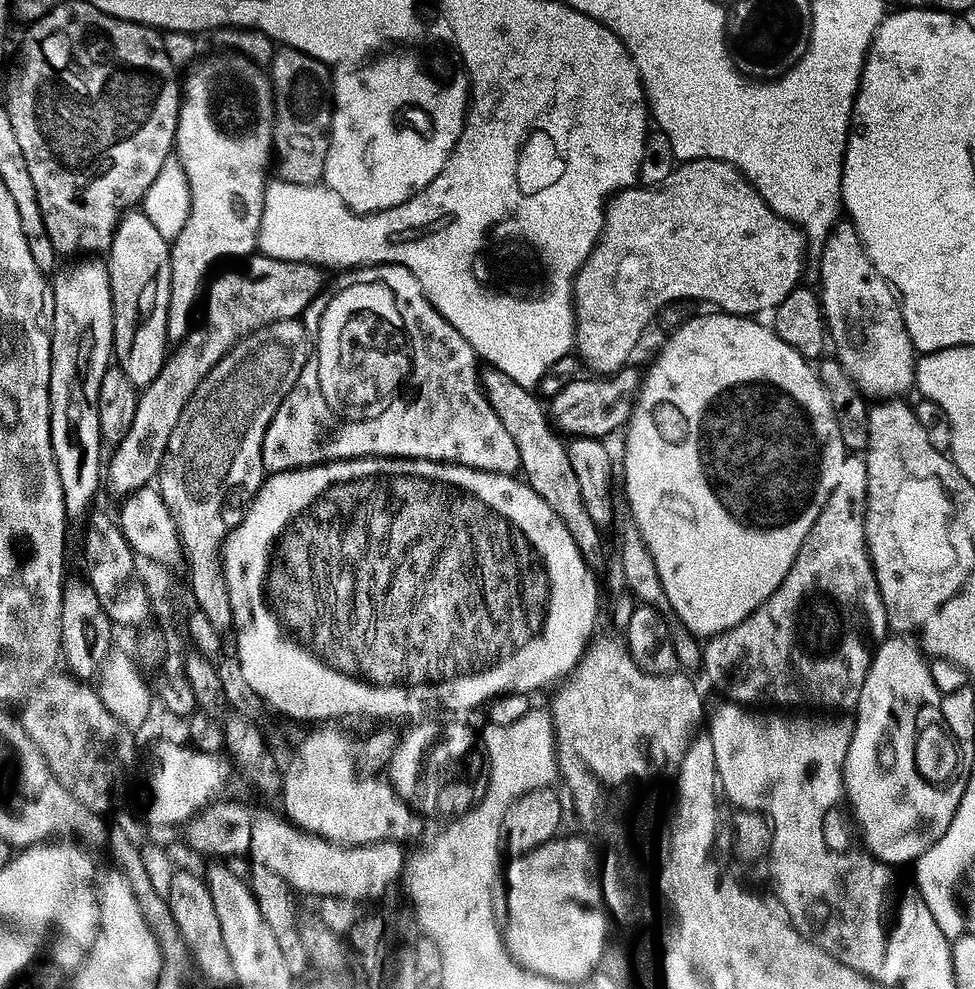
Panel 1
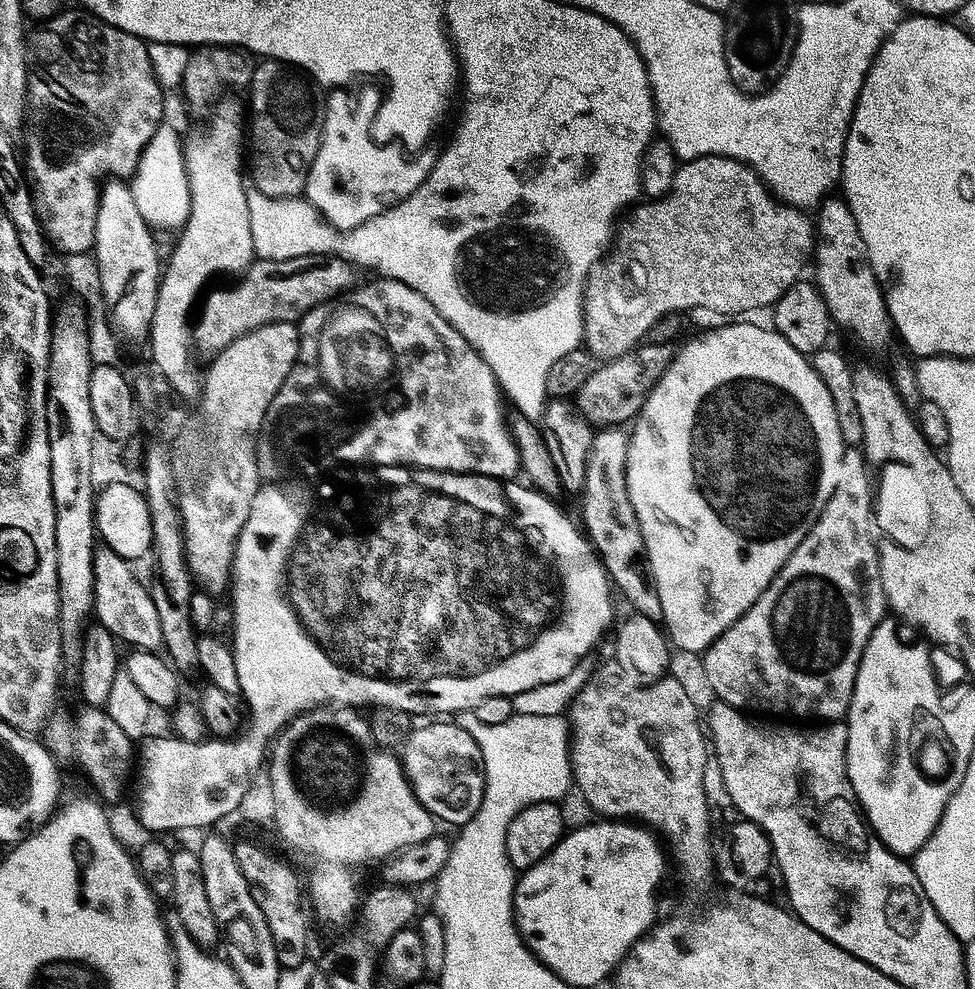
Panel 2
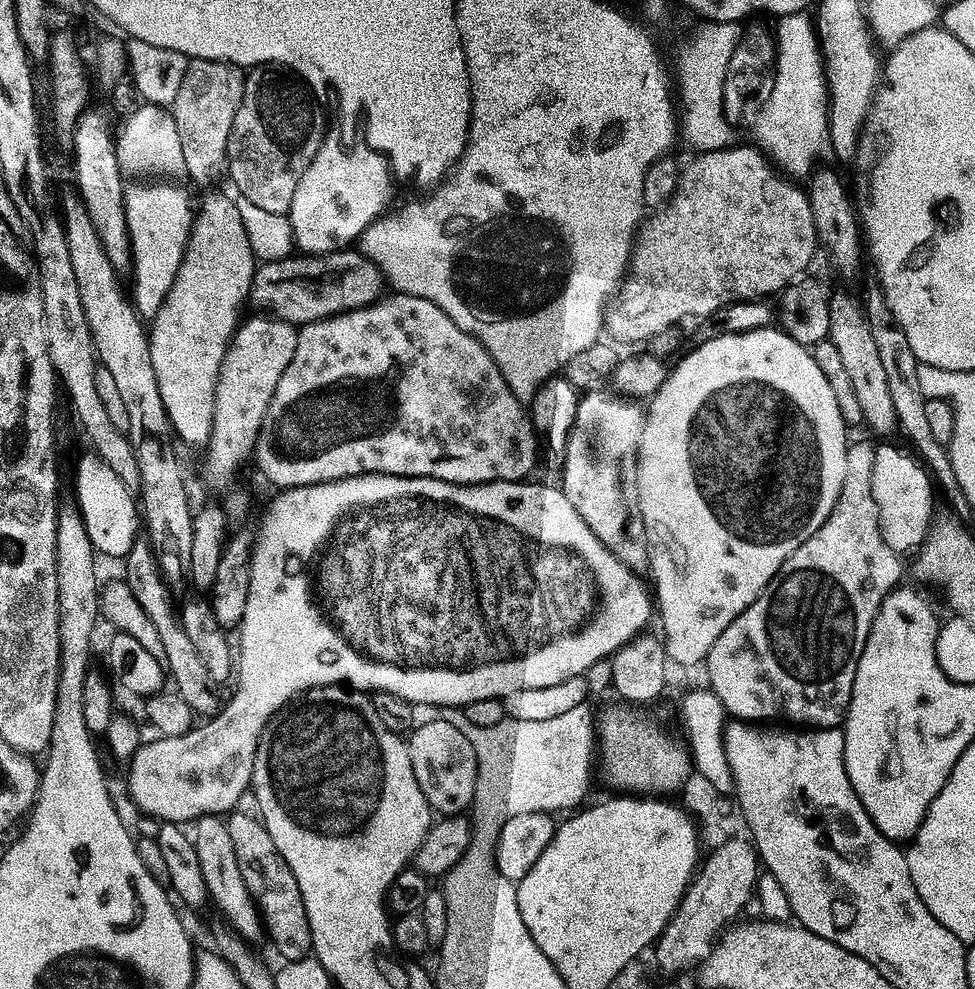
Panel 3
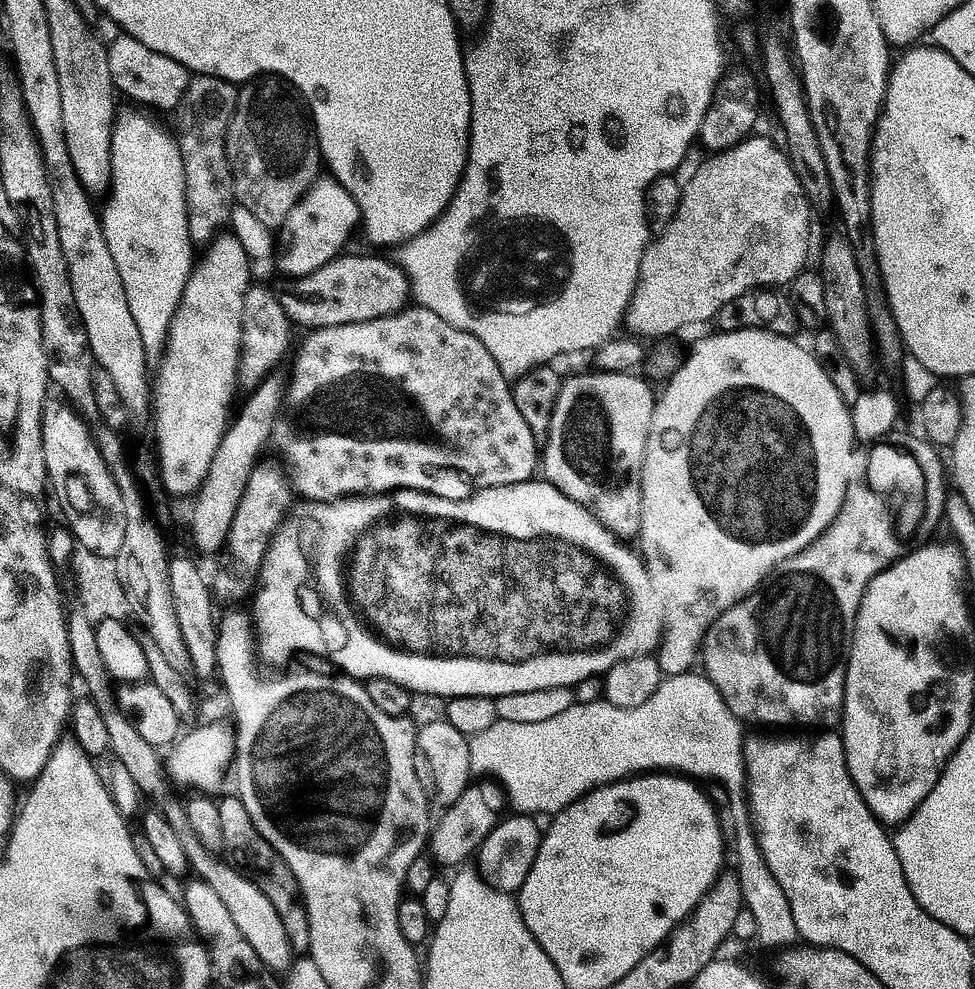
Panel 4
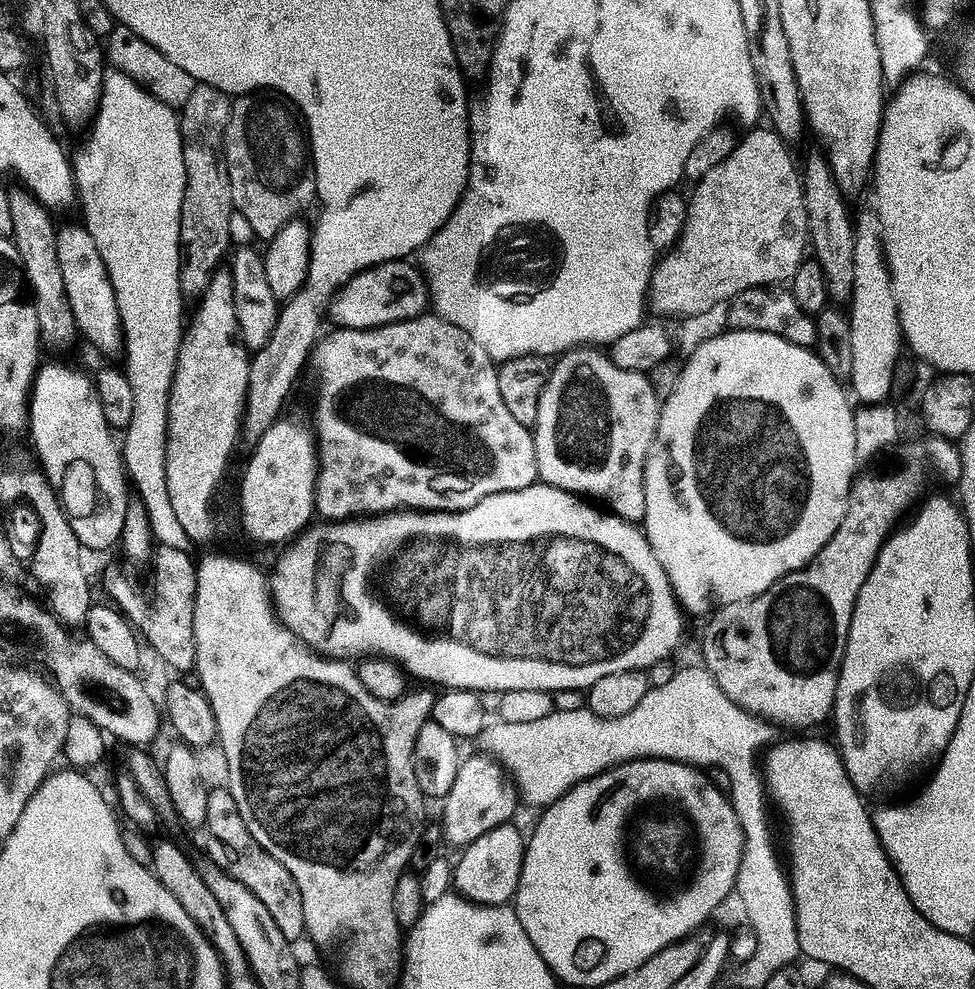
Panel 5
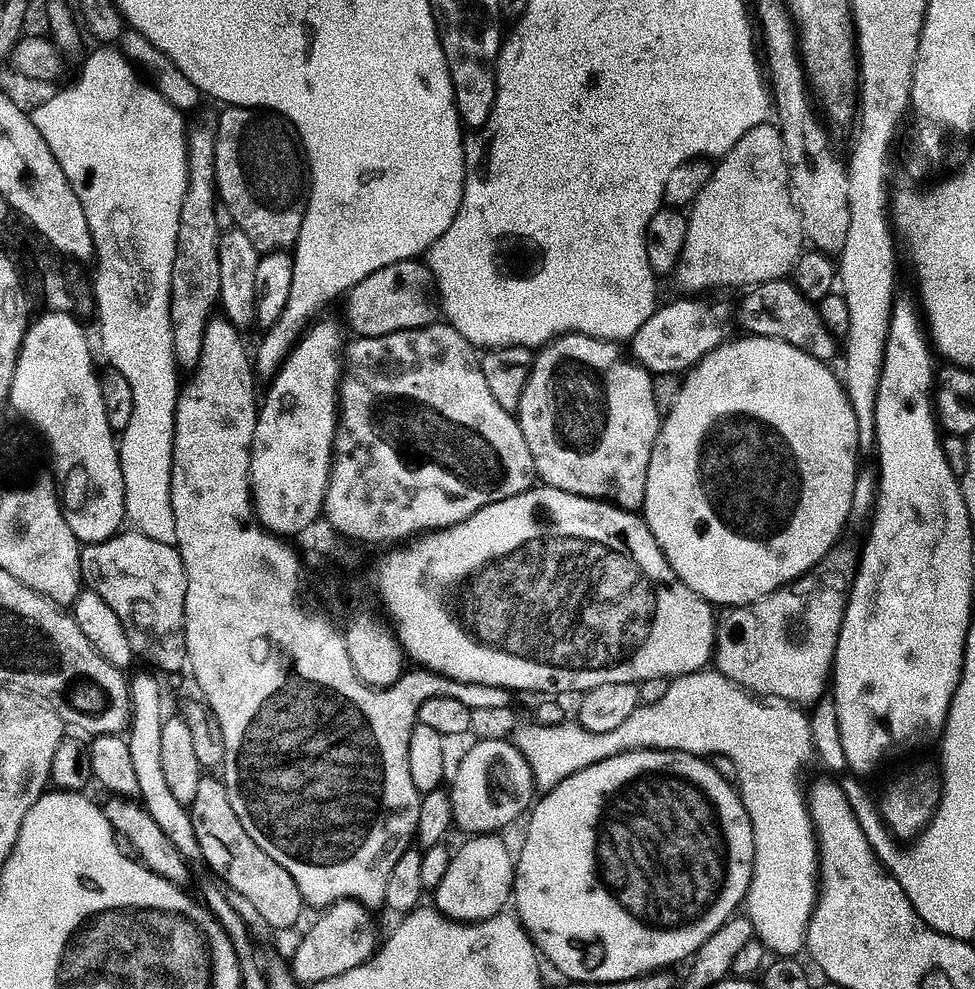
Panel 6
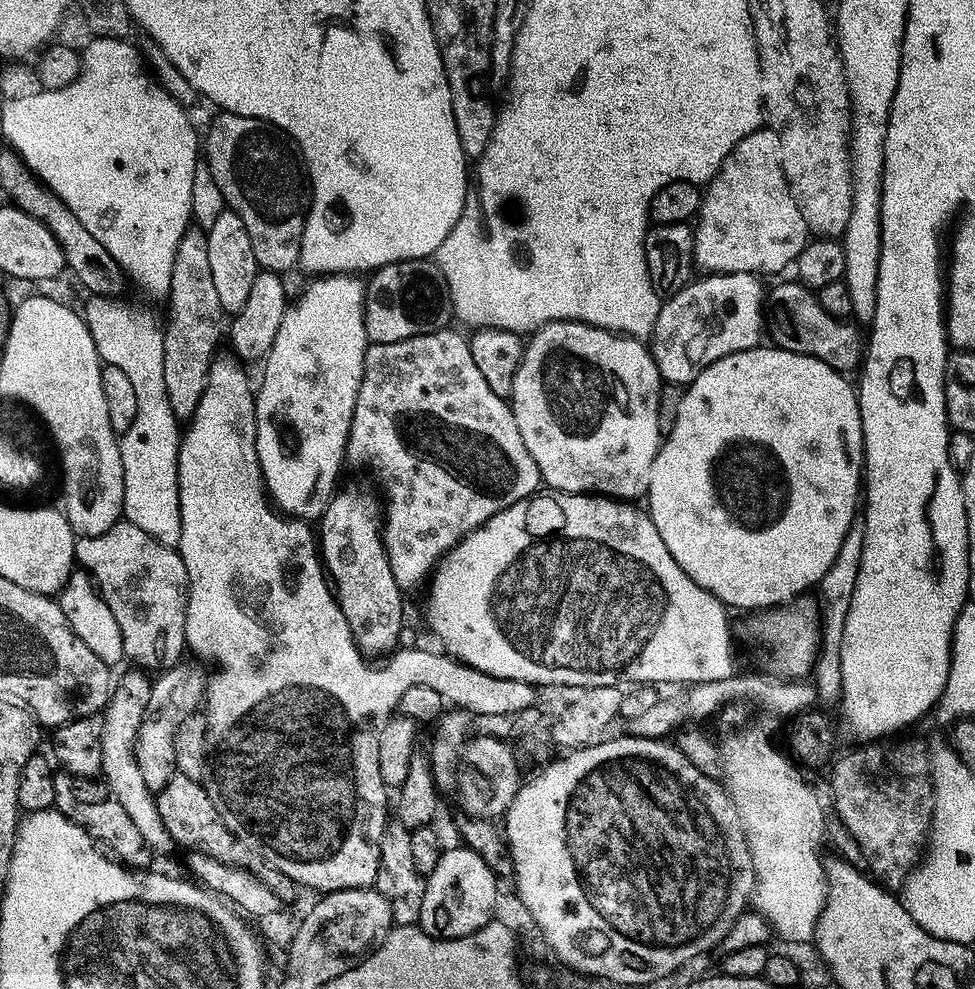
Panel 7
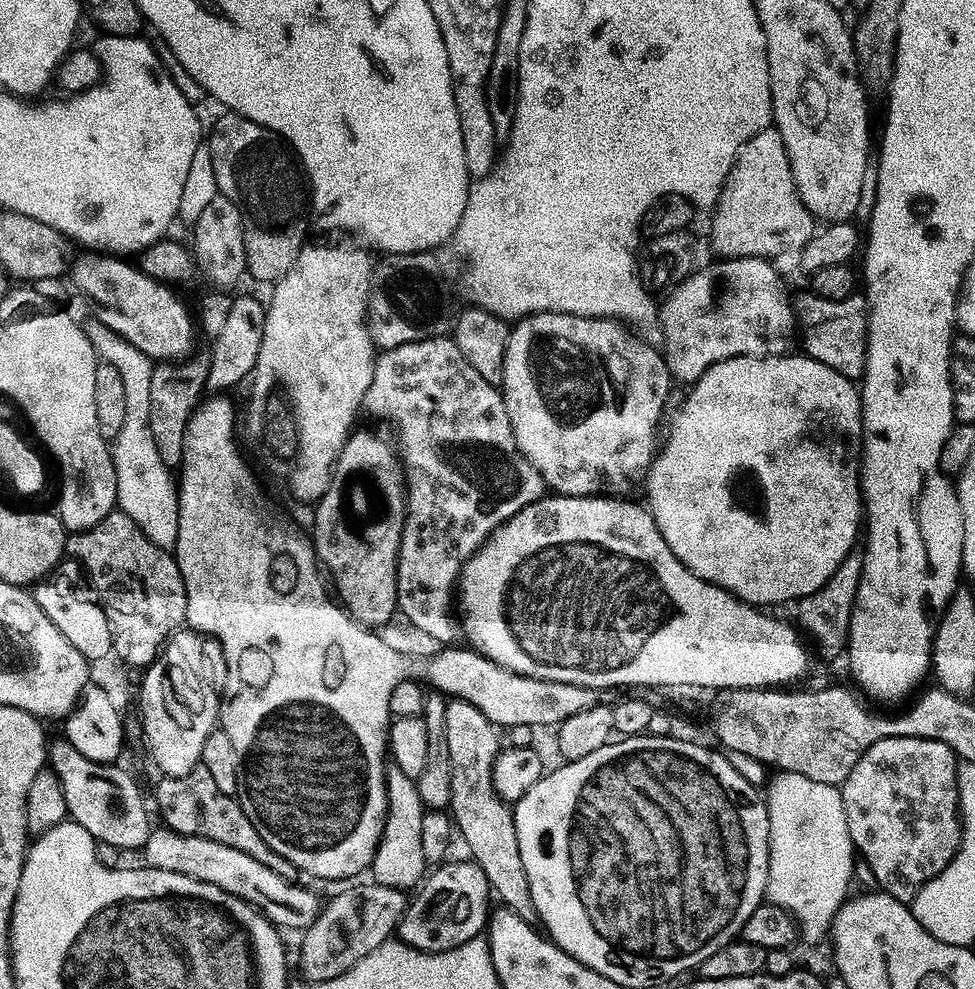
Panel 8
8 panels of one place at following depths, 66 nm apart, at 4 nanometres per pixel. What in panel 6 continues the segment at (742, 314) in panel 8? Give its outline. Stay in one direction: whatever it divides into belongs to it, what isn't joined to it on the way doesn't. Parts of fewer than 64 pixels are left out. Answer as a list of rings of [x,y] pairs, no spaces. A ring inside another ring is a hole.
[[[680,298],[673,304],[657,307],[655,314],[634,334],[630,341],[631,359],[653,377],[687,374],[701,364],[714,350],[733,339],[734,308],[728,304],[711,304],[708,298]]]

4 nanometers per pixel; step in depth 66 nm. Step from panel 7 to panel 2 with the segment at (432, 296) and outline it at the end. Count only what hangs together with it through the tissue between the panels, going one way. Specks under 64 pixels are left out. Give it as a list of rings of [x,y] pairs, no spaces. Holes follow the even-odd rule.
[[[303,256],[288,261],[266,261],[257,259],[242,278],[237,279],[233,288],[220,288],[217,292],[209,291],[203,301],[204,313],[200,316],[200,325],[194,328],[194,344],[197,349],[211,354],[226,351],[232,343],[238,342],[251,332],[271,324],[296,324],[311,310],[312,307],[320,308],[331,300],[339,298],[343,292],[351,293],[357,287],[357,269],[337,256]]]

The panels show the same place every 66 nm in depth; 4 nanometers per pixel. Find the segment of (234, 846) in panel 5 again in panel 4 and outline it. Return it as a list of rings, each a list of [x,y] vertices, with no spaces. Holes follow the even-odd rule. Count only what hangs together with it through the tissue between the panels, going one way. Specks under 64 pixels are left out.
[[[235,794],[228,795],[225,795],[223,797],[225,800],[221,799],[218,804],[222,816],[222,833],[225,838],[224,847],[227,855],[228,853],[232,855],[231,859],[234,861],[235,867],[255,883],[257,888],[266,894],[266,897],[270,898],[271,905],[278,910],[278,915],[282,918],[292,951],[296,954],[307,953],[312,946],[310,918],[298,882],[294,878],[290,866],[286,866],[286,862],[274,850],[274,846],[270,846],[270,842],[266,842],[266,838],[262,838],[262,834],[258,834],[254,821],[250,818],[250,813],[246,811],[246,806],[242,806],[240,797]]]

